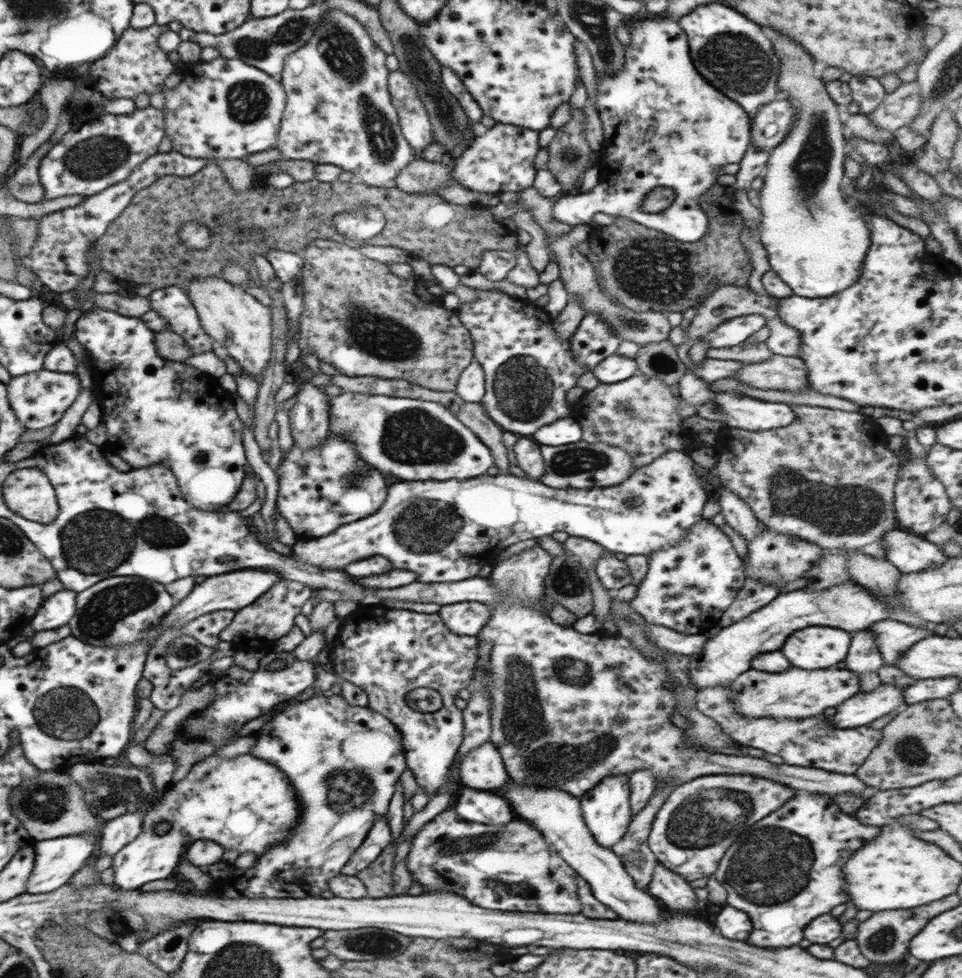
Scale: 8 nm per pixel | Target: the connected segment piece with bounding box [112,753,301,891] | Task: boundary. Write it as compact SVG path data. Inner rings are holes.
M250 753L236 755L234 758L208 756L196 764L191 765L190 772L178 782L169 783L163 793L158 793L156 801L150 809L146 810L143 818L143 827L135 841L122 848L112 860L114 869L114 883L120 889L132 891L140 889L151 881L169 879L168 874L174 872L174 866L178 866L186 842L194 840L214 840L226 850L236 850L240 854L254 852L264 854L270 846L280 844L288 838L290 830L296 824L296 818L300 816L301 804L298 802L295 788L292 788L291 780L275 765L267 760L256 758ZM165 820L172 824L172 828L160 838L154 833L153 827L156 821Z

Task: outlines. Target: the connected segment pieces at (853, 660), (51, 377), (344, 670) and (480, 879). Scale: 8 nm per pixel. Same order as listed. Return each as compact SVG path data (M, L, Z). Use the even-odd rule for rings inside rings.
M856 631L852 636L852 644L846 655L846 666L849 671L861 674L863 672L877 672L884 664L883 656L876 648L875 634L872 631Z
M43 369L38 372L11 378L7 384L7 398L14 416L25 430L41 430L56 425L61 417L70 408L78 393L80 380L76 373L53 372Z
M360 605L358 608L350 613L347 617L341 620L342 625L340 627L340 632L334 642L332 642L330 650L333 659L333 672L338 676L339 680L347 680L348 682L354 683L356 686L359 686L366 692L369 698L368 708L372 709L378 714L382 713L392 724L395 724L395 727L401 732L403 738L403 747L404 752L401 755L407 762L407 768L409 768L413 775L415 776L416 782L424 789L424 792L431 798L441 790L445 784L447 784L448 775L455 761L455 756L457 755L458 749L462 744L464 738L464 725L463 725L463 710L460 710L455 705L455 700L458 698L458 692L462 688L469 689L469 684L473 680L473 673L475 670L475 664L477 663L477 652L478 652L478 639L474 636L462 637L458 633L452 632L449 628L446 628L446 625L442 622L442 617L438 613L418 613L416 611L410 611L405 609L389 609L384 608L382 605L379 606L366 606ZM414 688L433 688L437 690L443 700L443 706L431 713L422 713L414 711L412 708L406 705L406 695Z
M452 810L433 817L410 841L406 868L421 884L423 893L454 892L468 902L490 911L576 915L582 912L578 896L578 873L546 843L542 833L529 822L515 818L506 824L468 822Z

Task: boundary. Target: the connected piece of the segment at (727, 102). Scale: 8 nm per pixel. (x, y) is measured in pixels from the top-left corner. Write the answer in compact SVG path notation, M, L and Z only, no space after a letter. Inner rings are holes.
M644 15L627 23L630 45L625 50L620 72L611 76L597 74L595 103L605 142L595 154L594 166L600 170L599 183L590 191L574 194L570 191L554 199L552 216L572 226L591 222L593 214L603 212L614 217L624 217L645 227L673 236L680 242L699 241L709 230L710 220L699 207L699 198L712 185L716 185L720 171L727 164L740 163L751 144L752 118L735 100L722 94L702 78L690 58L689 42L677 20ZM658 186L674 188L676 200L660 212L648 213L640 209L646 194Z

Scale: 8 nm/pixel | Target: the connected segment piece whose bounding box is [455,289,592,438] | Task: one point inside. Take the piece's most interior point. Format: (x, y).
(528, 369)

